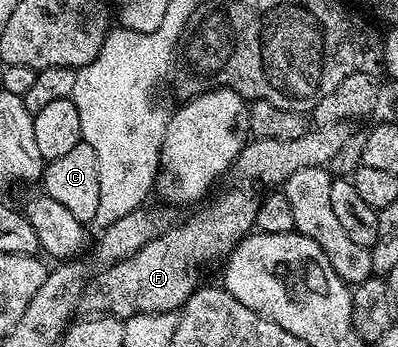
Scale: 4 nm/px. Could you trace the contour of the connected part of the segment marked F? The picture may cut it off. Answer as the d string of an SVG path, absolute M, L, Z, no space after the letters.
M249 190L227 191L218 198L217 202L205 207L186 222L170 226L168 232L143 244L143 248L139 248L131 256L98 269L85 286L81 297L81 306L89 309L86 311L90 315L109 314L112 318L122 320L136 314L167 314L180 311L185 301L199 289L199 281L197 282L196 278L197 269L207 265L208 262L215 261L217 257L220 259L222 256L228 256L233 247L254 229L257 203L258 199L253 198L253 194Z

